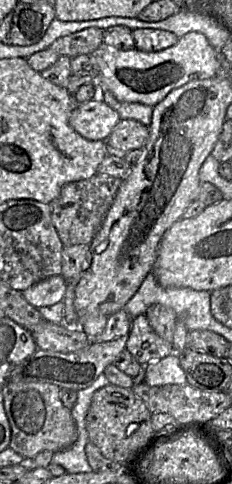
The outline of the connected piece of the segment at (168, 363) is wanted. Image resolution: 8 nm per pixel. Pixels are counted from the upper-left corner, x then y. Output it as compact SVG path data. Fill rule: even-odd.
M172 353L147 365L144 383L148 386L184 385L187 377L182 369L178 354Z

